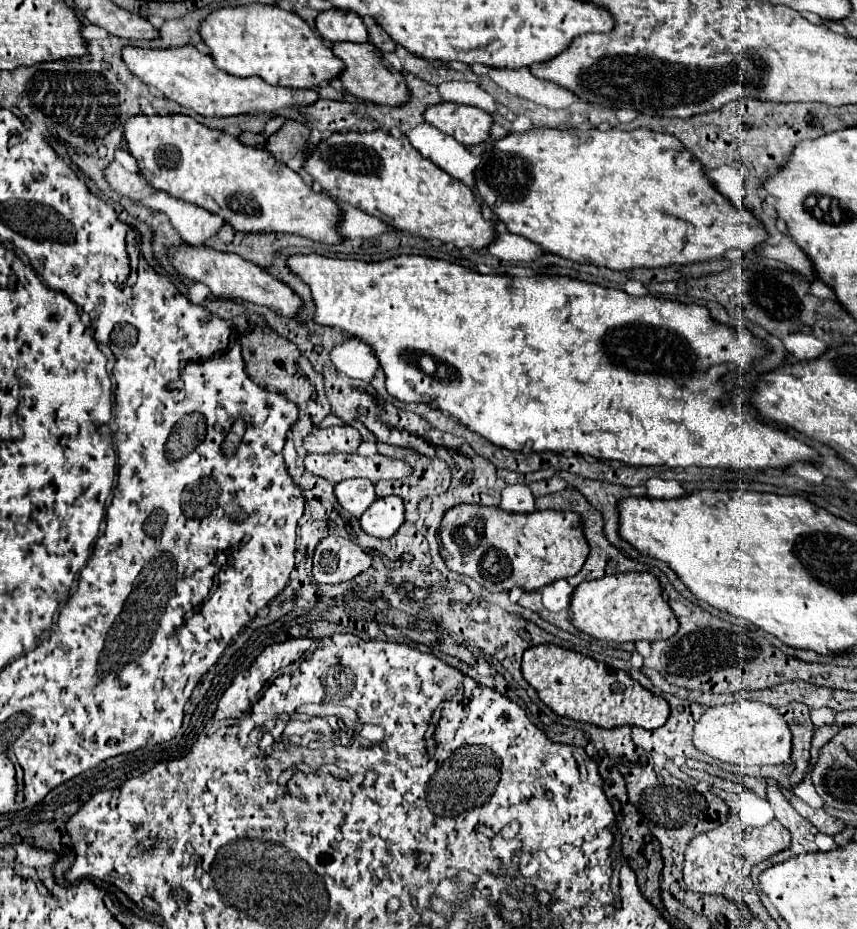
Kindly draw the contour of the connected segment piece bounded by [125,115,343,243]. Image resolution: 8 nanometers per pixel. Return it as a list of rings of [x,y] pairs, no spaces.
[[[137,115],[125,123],[125,139],[129,145],[129,153],[137,159],[141,173],[147,183],[165,191],[171,197],[181,201],[195,203],[211,213],[217,213],[225,223],[245,233],[293,233],[321,243],[341,243],[343,237],[337,231],[341,221],[341,209],[333,197],[323,195],[321,191],[313,191],[299,173],[289,169],[285,163],[279,163],[267,149],[243,145],[239,139],[221,133],[217,129],[209,129],[197,123],[187,115]]]

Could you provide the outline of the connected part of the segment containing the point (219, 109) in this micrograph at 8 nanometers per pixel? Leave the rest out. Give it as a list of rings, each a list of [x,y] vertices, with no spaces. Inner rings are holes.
[[[195,45],[173,47],[173,49],[123,49],[125,65],[149,87],[163,93],[167,99],[193,109],[203,117],[233,117],[233,115],[257,115],[275,113],[287,107],[307,107],[313,105],[319,95],[313,89],[285,89],[273,87],[261,77],[235,77],[217,69],[209,53],[199,51]]]

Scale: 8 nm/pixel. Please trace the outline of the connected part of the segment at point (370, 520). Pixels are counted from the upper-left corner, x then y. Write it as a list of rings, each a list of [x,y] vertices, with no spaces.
[[[389,495],[389,497],[375,499],[359,521],[365,533],[385,539],[397,533],[397,529],[403,523],[403,517],[405,517],[405,507],[401,497]]]

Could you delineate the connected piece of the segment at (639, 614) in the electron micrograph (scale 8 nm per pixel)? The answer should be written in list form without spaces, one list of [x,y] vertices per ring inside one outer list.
[[[629,571],[617,575],[605,575],[595,581],[581,583],[571,597],[571,619],[577,629],[597,639],[625,643],[625,641],[661,641],[677,633],[679,623],[661,597],[661,583],[653,573]]]

